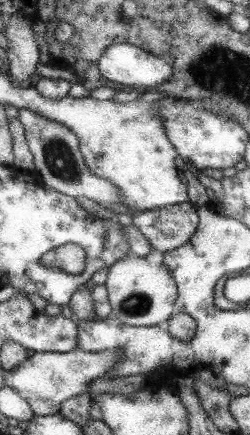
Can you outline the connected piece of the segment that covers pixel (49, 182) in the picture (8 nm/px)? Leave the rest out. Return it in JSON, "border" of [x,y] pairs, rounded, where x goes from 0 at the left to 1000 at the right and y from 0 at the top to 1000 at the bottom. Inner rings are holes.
{"border":[[[64,248],[72,278],[92,287],[96,315],[132,361],[132,389],[156,402],[160,418],[208,437],[280,453],[348,453],[412,480],[440,480],[456,467],[480,467],[468,434],[416,411],[368,402],[336,379],[316,349],[304,313],[248,285],[188,278],[132,255]]]}

